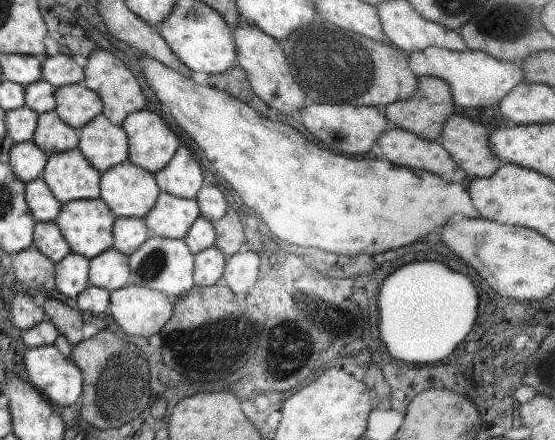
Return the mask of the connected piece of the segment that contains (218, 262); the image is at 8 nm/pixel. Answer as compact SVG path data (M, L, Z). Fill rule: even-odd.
M214 246L197 252L193 260L193 284L212 286L220 283L226 259L226 256Z

